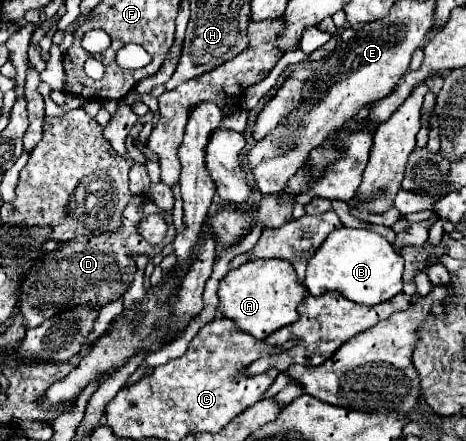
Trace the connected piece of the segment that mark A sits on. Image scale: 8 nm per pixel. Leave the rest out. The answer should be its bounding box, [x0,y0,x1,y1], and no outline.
[218,259,306,339]

